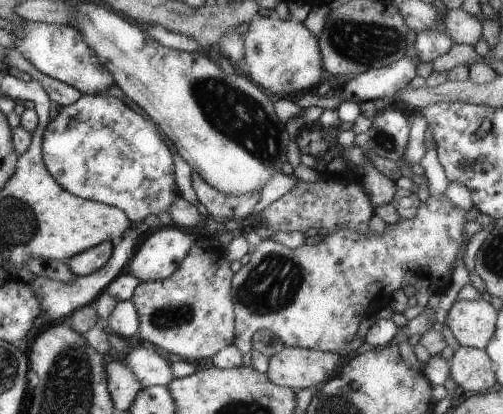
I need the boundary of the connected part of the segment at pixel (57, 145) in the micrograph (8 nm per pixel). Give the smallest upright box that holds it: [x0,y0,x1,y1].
[42,94,180,223]

